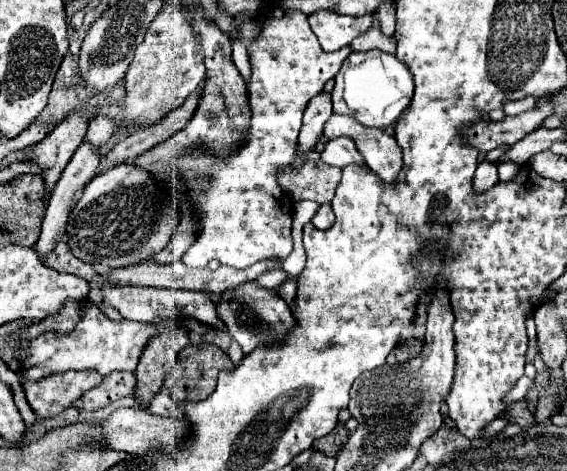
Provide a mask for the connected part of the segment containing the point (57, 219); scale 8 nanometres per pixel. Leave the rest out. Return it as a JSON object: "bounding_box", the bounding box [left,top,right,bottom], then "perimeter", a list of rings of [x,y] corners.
{"bounding_box":[35,141,99,255],"perimeter":[[[81,141],[81,145],[77,147],[75,155],[71,157],[71,161],[67,163],[67,167],[63,169],[61,179],[57,181],[57,185],[55,185],[51,197],[49,197],[47,211],[45,211],[45,217],[43,217],[41,235],[39,235],[39,241],[37,241],[37,247],[35,247],[35,251],[37,251],[39,255],[47,255],[47,253],[55,247],[57,235],[59,235],[59,233],[65,233],[65,223],[67,223],[69,211],[71,211],[71,207],[73,207],[73,203],[75,203],[75,193],[77,193],[79,189],[83,189],[85,183],[91,181],[91,175],[95,173],[97,165],[99,165],[99,157],[97,157],[97,153],[95,153],[95,147],[93,147],[89,141]]]}

